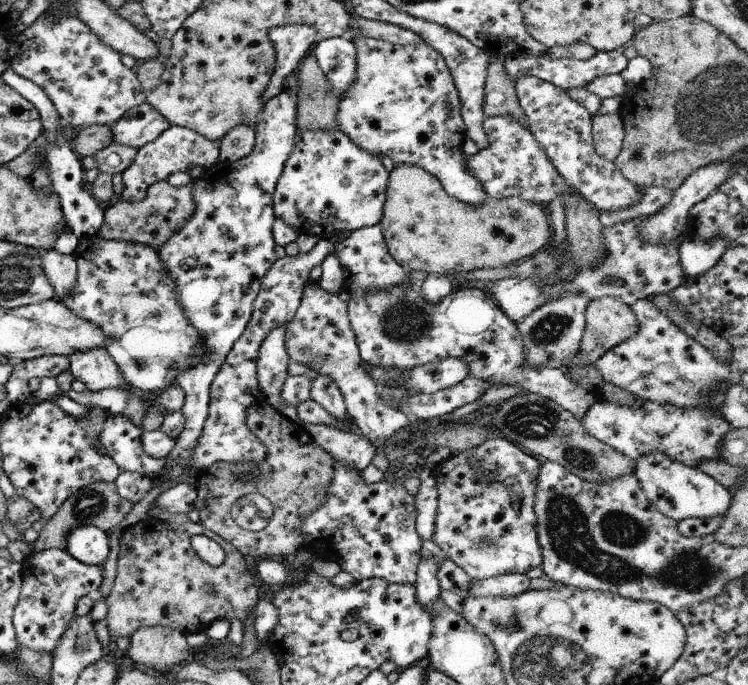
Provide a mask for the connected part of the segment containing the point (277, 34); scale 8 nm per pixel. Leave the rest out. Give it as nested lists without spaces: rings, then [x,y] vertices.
[[[286,25],[272,27],[269,32],[271,44],[275,50],[275,67],[264,92],[261,102],[265,103],[284,89],[288,76],[297,73],[300,60],[318,41],[317,30],[310,25]]]

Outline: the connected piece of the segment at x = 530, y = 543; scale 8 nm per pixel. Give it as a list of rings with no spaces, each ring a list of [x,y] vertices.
[[[504,437],[490,438],[477,447],[452,454],[434,467],[438,504],[431,540],[436,542],[450,561],[461,566],[472,580],[481,581],[506,573],[524,575],[530,569],[541,566],[543,558],[537,539],[537,516],[534,510],[540,467],[537,459]]]

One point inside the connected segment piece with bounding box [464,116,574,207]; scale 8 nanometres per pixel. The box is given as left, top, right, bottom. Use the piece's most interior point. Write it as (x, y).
(514, 164)

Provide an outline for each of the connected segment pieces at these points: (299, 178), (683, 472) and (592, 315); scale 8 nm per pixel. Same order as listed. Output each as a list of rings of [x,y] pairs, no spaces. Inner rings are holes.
[[[300,129],[278,179],[272,208],[276,218],[304,233],[336,237],[339,233],[348,234],[359,228],[380,224],[389,182],[390,176],[382,161],[356,146],[340,129]]]
[[[655,452],[640,457],[634,474],[650,504],[676,522],[684,519],[718,519],[719,516],[724,517],[730,508],[732,492],[698,467],[687,467],[664,453]]]
[[[602,297],[591,300],[585,310],[585,329],[579,344],[584,363],[592,365],[605,352],[628,340],[638,332],[639,324],[634,311],[618,297]]]

